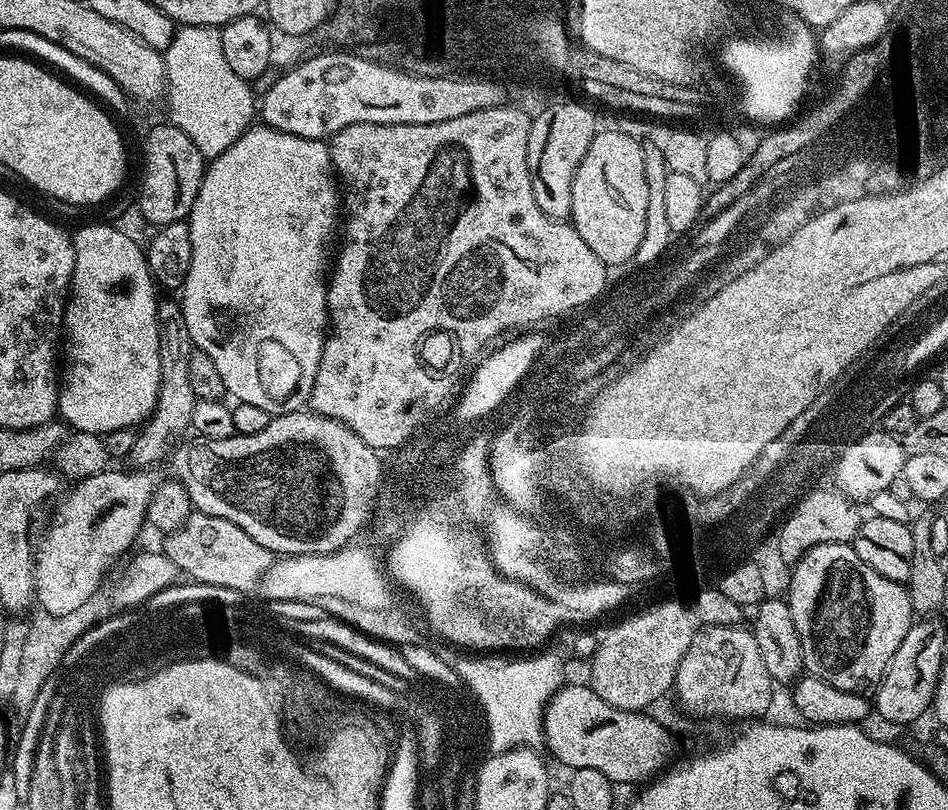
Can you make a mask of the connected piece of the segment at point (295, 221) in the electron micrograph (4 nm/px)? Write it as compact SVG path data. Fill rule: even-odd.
M267 126L248 127L238 138L238 142L234 142L234 146L230 146L230 150L226 150L220 156L211 157L210 163L205 167L204 177L202 178L202 186L198 190L198 198L194 198L194 206L192 212L188 215L186 221L190 230L190 246L192 253L190 254L190 274L186 274L186 282L182 289L182 295L179 297L181 310L185 314L187 329L190 330L190 338L193 339L195 347L203 350L206 354L210 354L210 359L214 361L214 366L218 369L218 374L222 374L222 382L224 383L224 391L229 397L233 396L233 401L241 404L249 404L250 406L258 406L262 410L266 410L272 416L285 416L287 412L299 412L312 399L312 391L314 390L314 378L318 374L318 366L322 358L322 350L324 349L324 341L326 333L329 331L328 323L328 281L330 279L330 256L328 260L328 243L332 240L332 235L338 232L338 217L342 212L342 196L338 191L338 181L332 171L332 156L328 153L328 144L323 140L307 140L301 136L294 134L286 134L282 130L274 130Z

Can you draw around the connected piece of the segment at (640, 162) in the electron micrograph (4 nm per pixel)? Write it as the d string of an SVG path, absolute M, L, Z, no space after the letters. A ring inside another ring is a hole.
M597 131L574 174L570 223L606 266L631 261L646 229L648 183L645 145L628 132Z

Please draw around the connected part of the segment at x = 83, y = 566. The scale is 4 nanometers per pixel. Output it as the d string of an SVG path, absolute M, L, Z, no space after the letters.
M152 470L119 471L99 472L77 480L68 493L65 491L55 501L52 521L34 548L35 603L41 604L49 617L70 614L71 609L85 602L92 588L102 588L102 578L108 567L135 542L140 527L145 527L148 503L158 477Z

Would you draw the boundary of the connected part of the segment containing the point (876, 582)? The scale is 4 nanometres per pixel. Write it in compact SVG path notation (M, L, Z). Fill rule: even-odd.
M848 542L814 546L802 559L791 565L791 576L786 599L790 606L790 614L794 614L794 626L798 630L798 638L802 642L802 658L804 659L805 669L811 675L830 682L830 686L838 686L838 690L864 692L879 684L882 677L884 677L884 671L890 662L890 658L894 658L894 650L898 650L898 646L902 646L902 638L906 638L906 634L914 623L914 613L907 587L901 581L886 578L882 574L878 574L878 570L866 566L866 562L862 562L862 558L858 558L858 554L852 549L851 543Z

